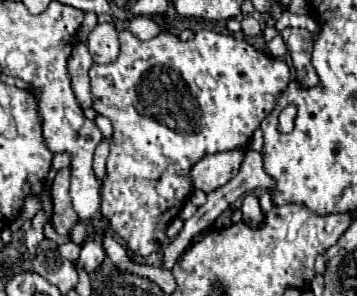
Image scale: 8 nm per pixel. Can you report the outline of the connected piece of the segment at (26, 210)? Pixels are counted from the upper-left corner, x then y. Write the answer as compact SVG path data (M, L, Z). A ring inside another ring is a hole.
M28 194L28 196L26 196L26 200L24 200L24 208L22 208L20 218L22 218L22 220L30 220L30 218L36 214L38 206L40 206L38 198L36 198L34 194Z

